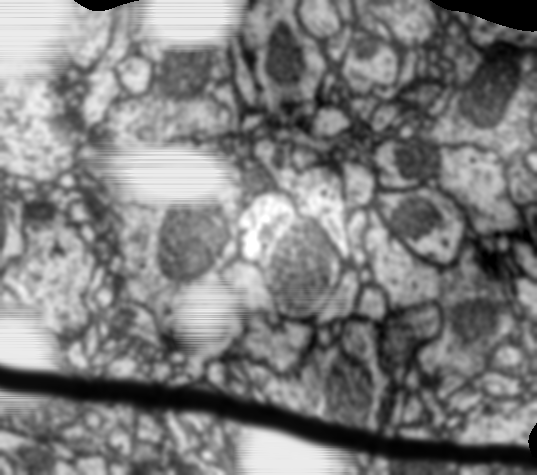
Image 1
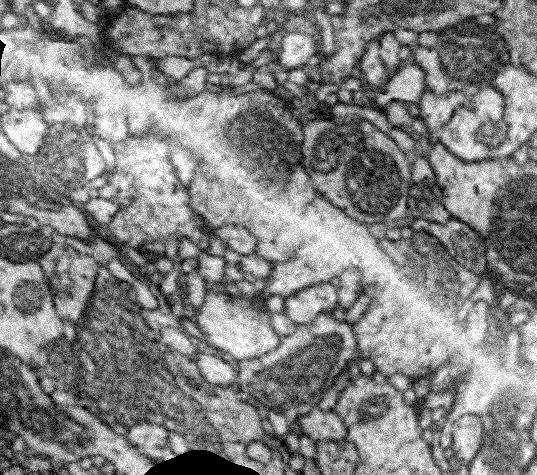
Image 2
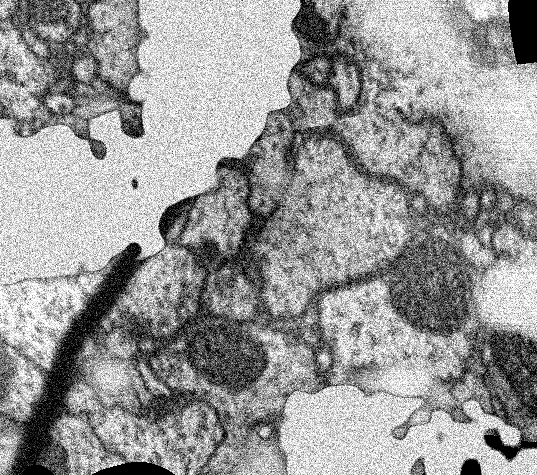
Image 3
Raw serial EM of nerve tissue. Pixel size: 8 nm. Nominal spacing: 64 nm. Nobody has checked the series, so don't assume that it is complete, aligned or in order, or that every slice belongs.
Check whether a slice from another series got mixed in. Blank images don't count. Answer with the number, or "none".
3

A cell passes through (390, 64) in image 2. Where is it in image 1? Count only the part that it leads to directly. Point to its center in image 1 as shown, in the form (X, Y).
(382, 119)

